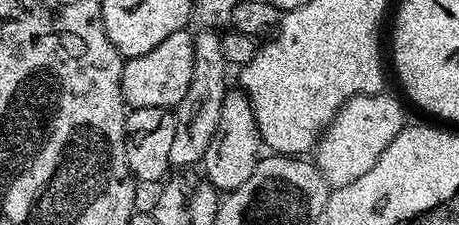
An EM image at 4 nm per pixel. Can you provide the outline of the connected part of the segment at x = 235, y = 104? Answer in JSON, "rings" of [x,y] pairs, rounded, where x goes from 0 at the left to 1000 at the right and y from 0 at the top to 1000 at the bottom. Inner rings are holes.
{"rings":[[[525,400],[495,404],[488,471],[479,471],[471,596],[462,596],[462,631],[453,631],[453,667],[436,733],[447,813],[475,840],[484,862],[512,853],[523,827],[532,827],[532,809],[540,809],[540,791],[549,791],[549,756],[558,756],[573,676],[571,600],[558,560],[558,516],[545,444]]]}

